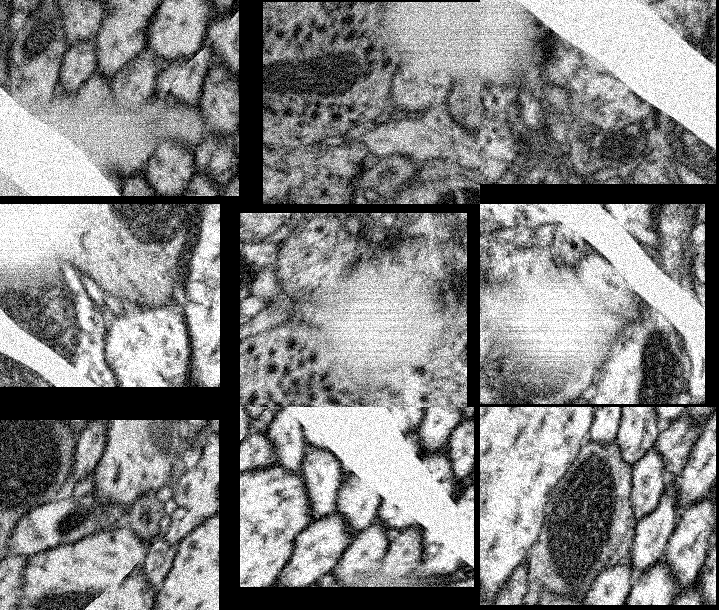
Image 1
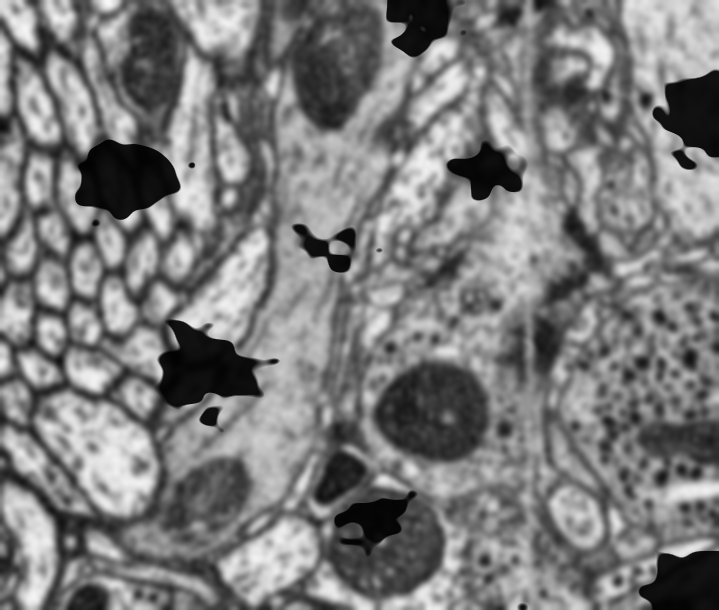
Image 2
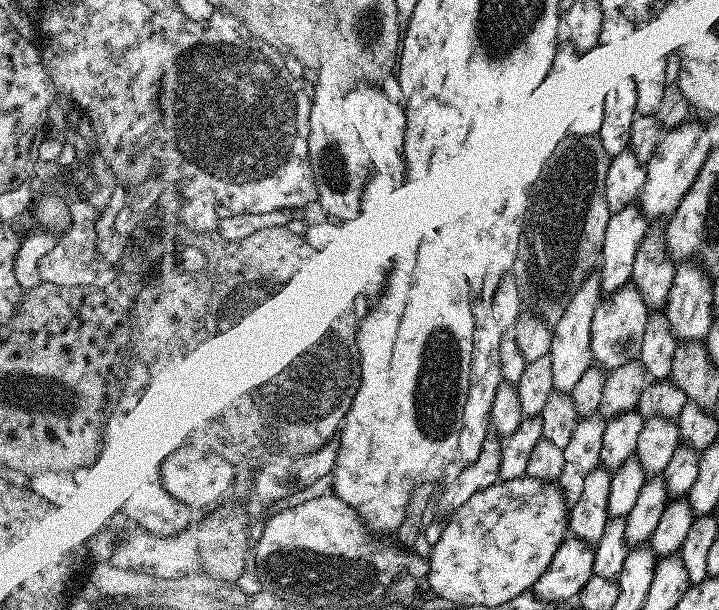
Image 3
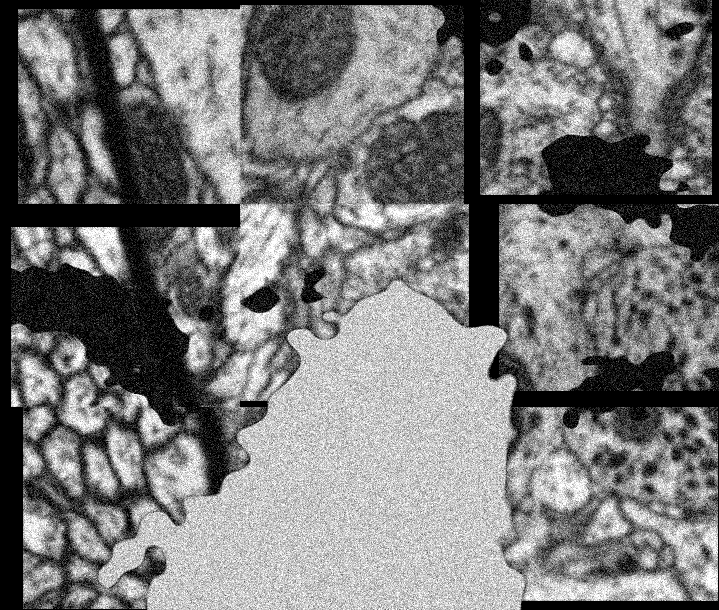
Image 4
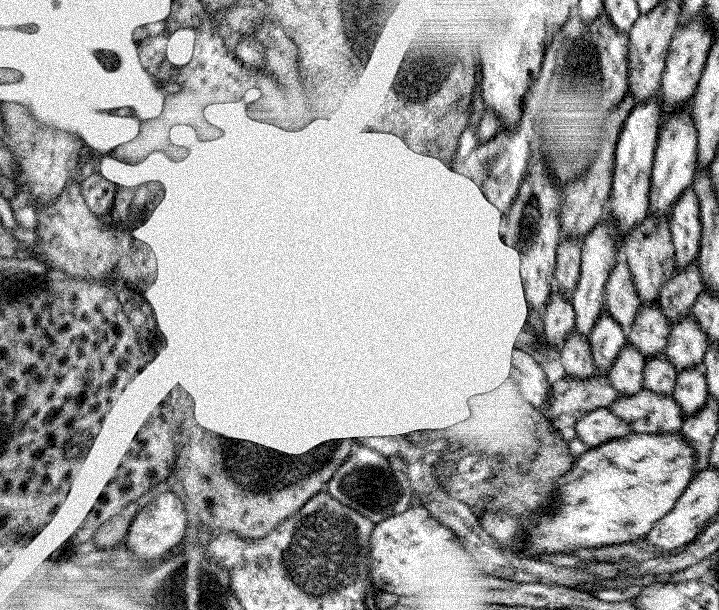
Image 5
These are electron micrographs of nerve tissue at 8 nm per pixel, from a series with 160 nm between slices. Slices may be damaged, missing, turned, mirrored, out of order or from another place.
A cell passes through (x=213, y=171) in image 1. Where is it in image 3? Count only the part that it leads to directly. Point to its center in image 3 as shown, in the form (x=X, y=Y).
(x=699, y=431)

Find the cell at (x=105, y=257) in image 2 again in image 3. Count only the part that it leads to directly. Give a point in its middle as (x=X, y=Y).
(x=588, y=393)

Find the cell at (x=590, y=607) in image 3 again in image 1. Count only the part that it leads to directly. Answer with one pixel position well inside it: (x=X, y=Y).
(x=361, y=561)

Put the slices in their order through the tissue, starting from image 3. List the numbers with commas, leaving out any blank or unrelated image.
3, 1, 4, 5, 2

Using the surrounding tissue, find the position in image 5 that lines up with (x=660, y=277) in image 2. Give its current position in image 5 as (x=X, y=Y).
(x=69, y=271)

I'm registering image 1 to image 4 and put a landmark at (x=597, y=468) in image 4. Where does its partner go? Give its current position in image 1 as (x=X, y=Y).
(x=379, y=97)

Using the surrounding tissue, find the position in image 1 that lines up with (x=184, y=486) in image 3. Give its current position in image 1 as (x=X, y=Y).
(x=421, y=84)

